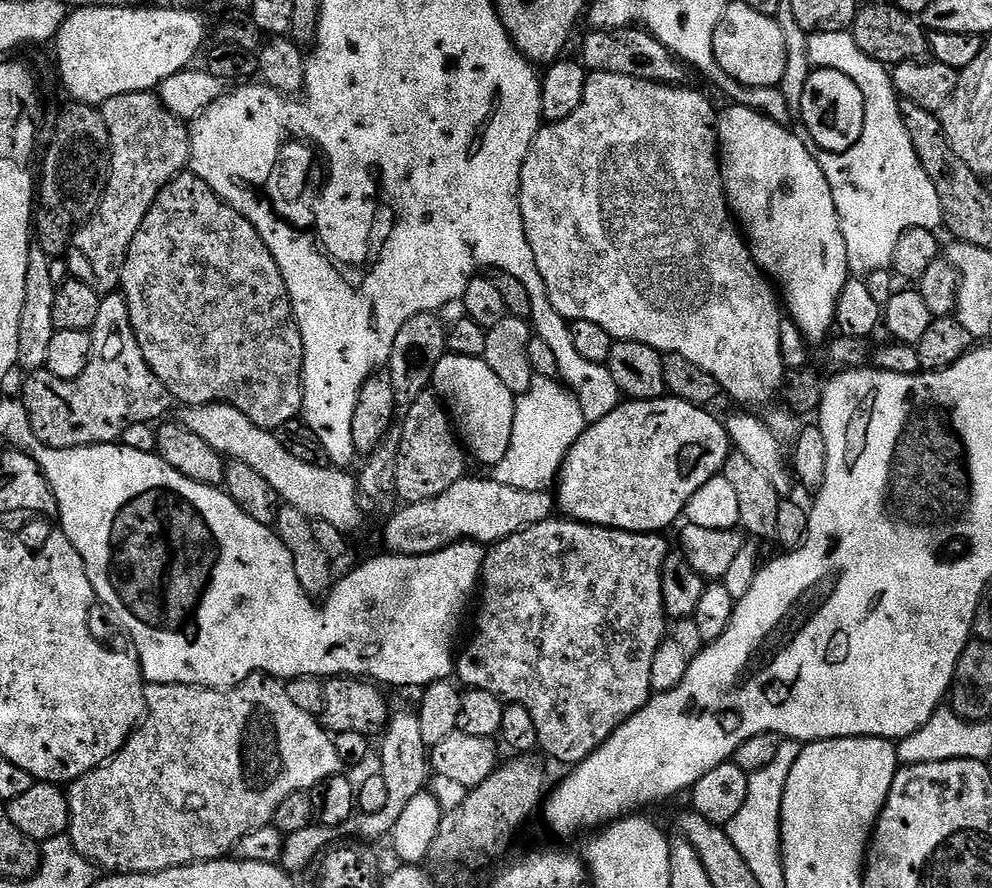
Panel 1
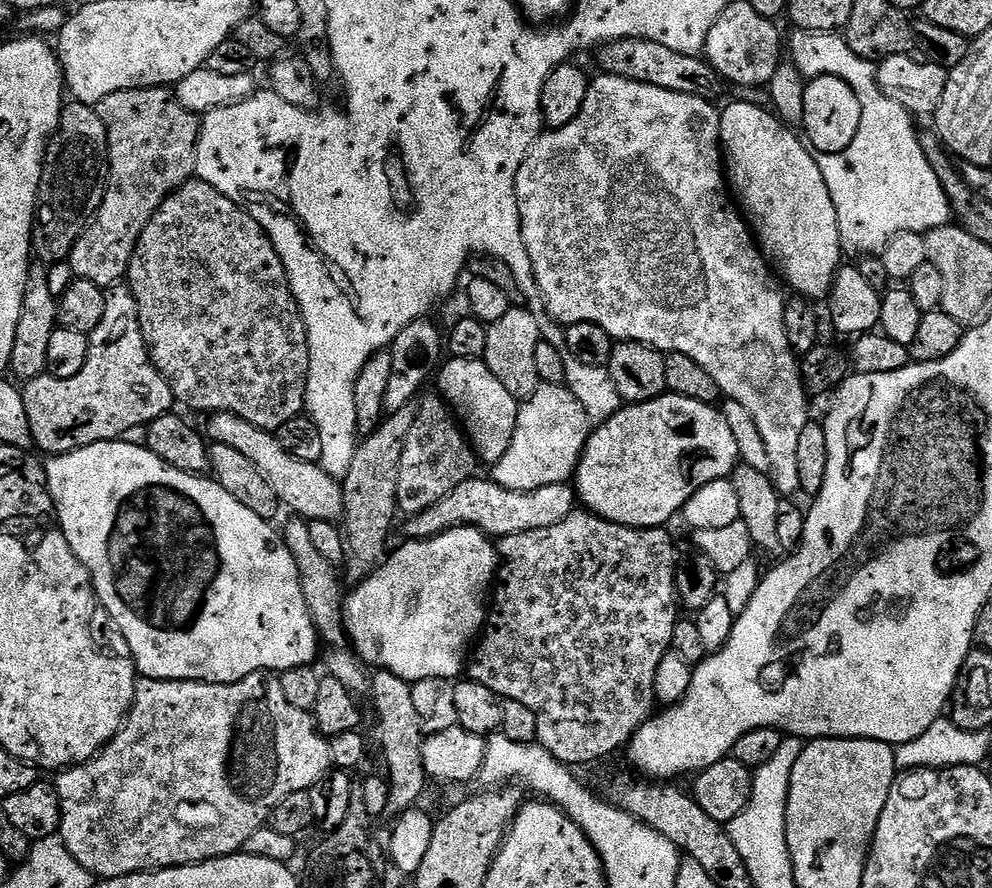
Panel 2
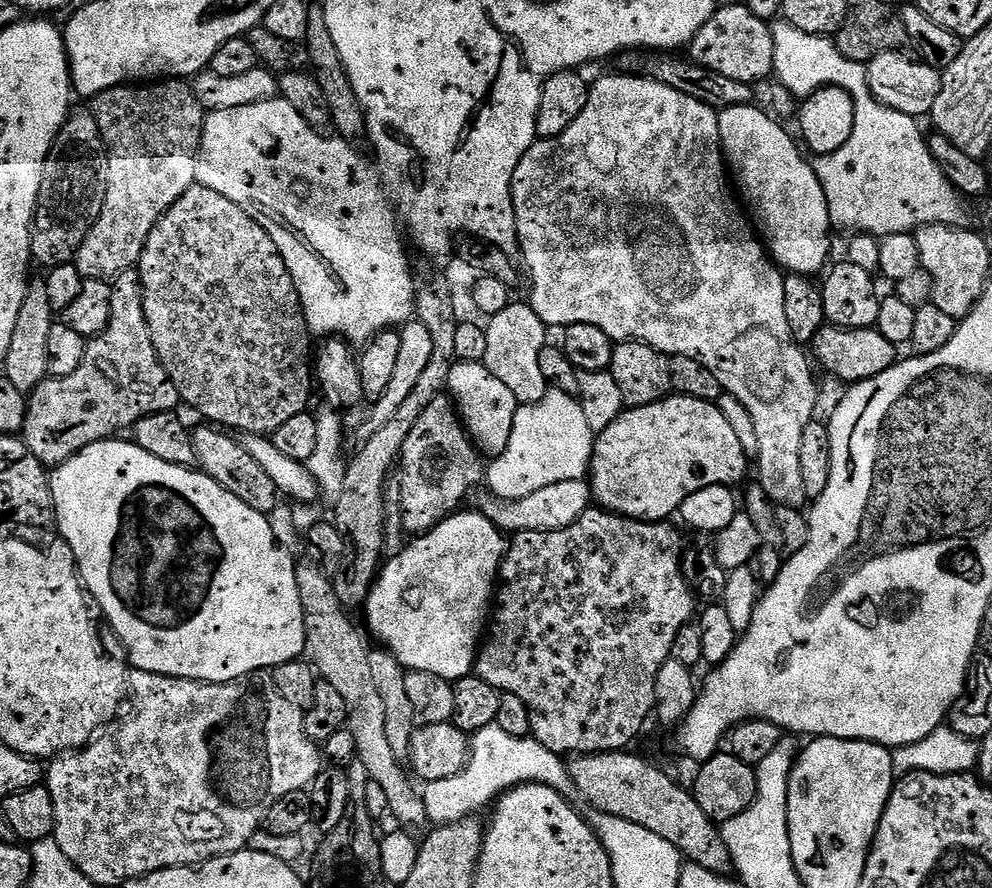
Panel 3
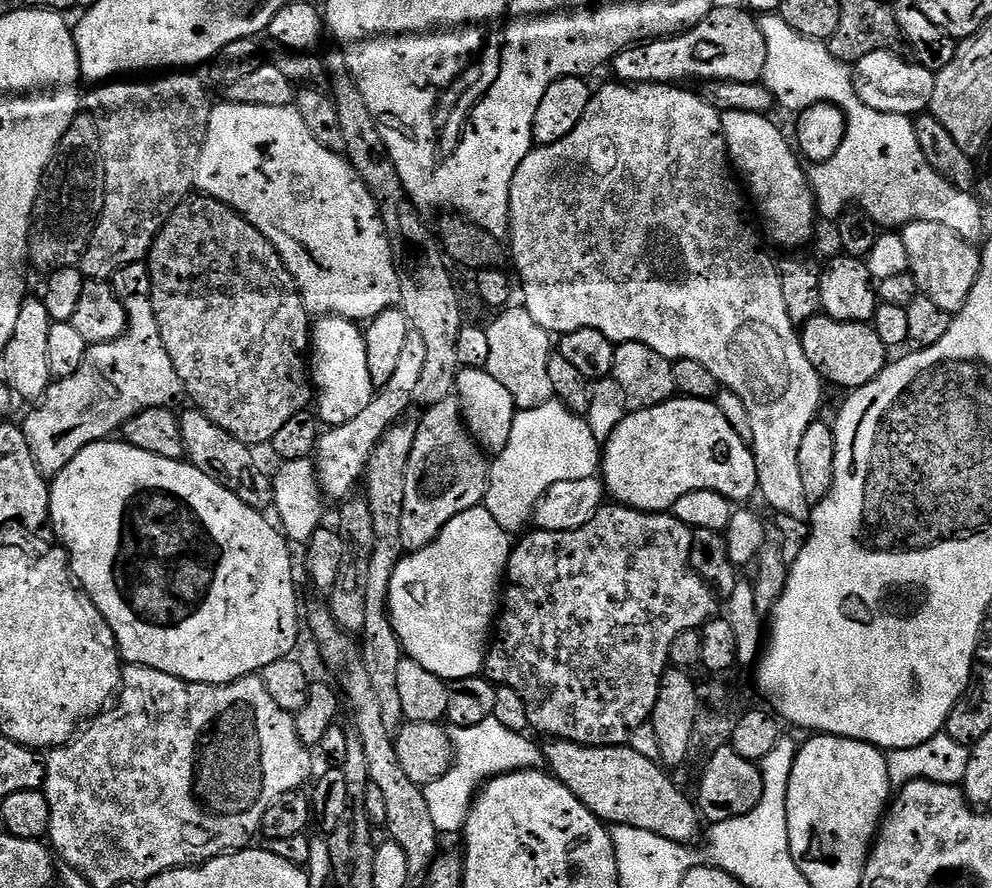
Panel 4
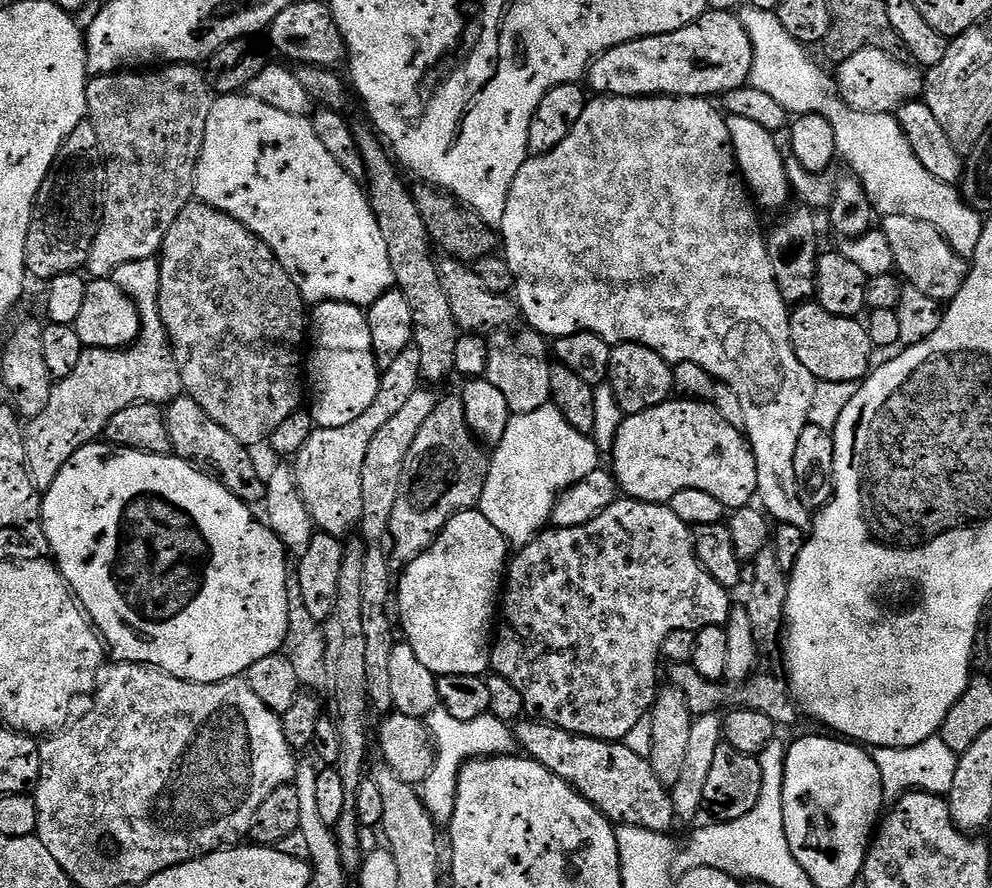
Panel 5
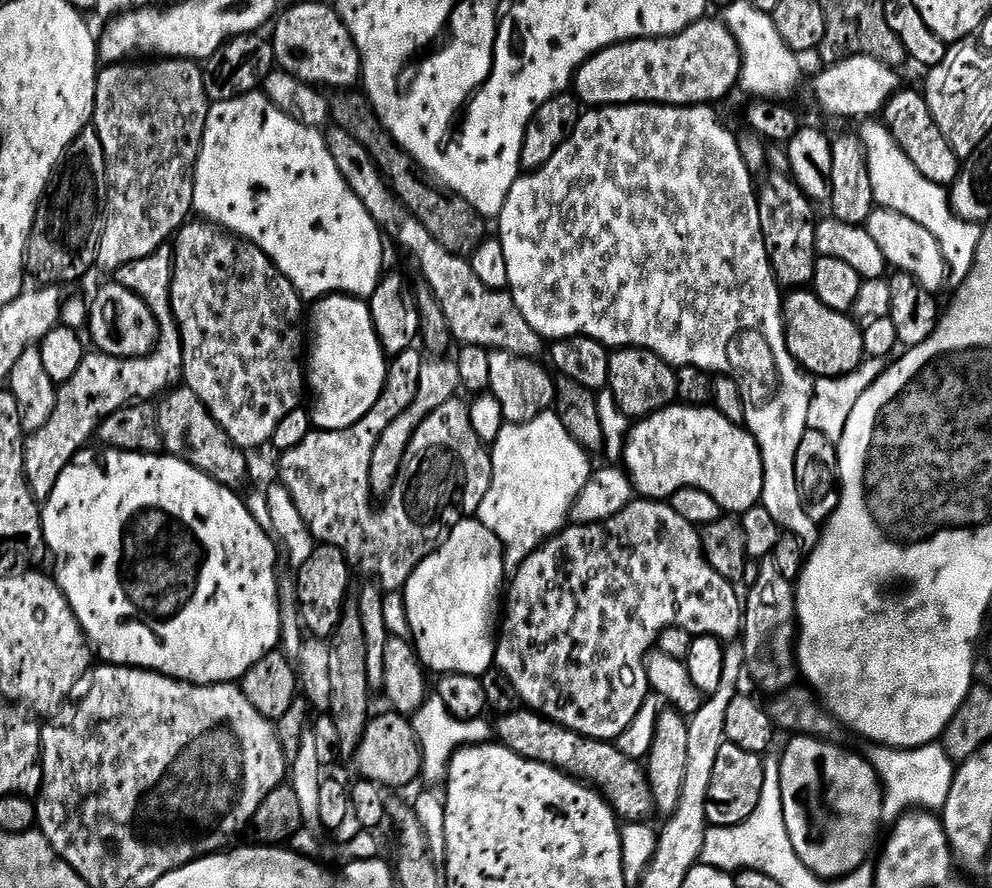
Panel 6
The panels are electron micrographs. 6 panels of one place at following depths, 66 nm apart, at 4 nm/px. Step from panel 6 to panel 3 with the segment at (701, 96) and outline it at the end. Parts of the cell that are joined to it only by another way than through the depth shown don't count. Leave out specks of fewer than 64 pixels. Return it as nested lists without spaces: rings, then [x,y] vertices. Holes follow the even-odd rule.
[[[744,2],[717,7],[710,22],[706,22],[692,43],[687,45],[686,52],[694,63],[701,64],[706,70],[714,70],[714,74],[726,74],[726,78],[753,86],[759,85],[759,80],[773,75],[774,38],[769,21],[754,15]]]

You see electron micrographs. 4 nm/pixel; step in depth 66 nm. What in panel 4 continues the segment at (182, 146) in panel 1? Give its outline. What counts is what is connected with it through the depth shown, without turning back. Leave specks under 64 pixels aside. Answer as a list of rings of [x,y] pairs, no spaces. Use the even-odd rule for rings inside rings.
[[[176,70],[161,75],[164,76],[161,80],[148,80],[145,84],[105,82],[93,87],[92,93],[83,97],[83,111],[94,118],[98,126],[100,149],[104,151],[104,205],[78,265],[79,271],[84,271],[88,280],[108,282],[118,270],[141,263],[170,214],[174,214],[178,205],[193,195],[196,167],[202,154],[214,100],[208,97],[209,85],[204,85],[192,75],[196,74]]]

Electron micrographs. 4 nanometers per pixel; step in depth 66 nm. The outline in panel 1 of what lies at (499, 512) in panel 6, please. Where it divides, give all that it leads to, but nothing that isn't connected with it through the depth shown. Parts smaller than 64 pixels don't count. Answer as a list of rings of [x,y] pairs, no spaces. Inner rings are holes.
[[[533,379],[530,388],[516,401],[510,450],[506,450],[506,458],[502,458],[502,462],[494,465],[494,478],[502,482],[502,486],[514,486],[514,490],[549,491],[557,483],[566,454],[570,454],[585,427],[578,398],[574,398],[574,394],[559,379]]]

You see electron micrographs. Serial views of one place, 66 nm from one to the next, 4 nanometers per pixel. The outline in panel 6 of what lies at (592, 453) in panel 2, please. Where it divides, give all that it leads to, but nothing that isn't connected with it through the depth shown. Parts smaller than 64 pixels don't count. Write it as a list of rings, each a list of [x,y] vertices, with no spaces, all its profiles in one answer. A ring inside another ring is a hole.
[[[673,402],[669,404],[668,407],[652,413],[650,416],[637,419],[635,423],[631,425],[628,441],[624,443],[622,464],[632,480],[633,489],[635,489],[641,497],[649,500],[667,501],[678,490],[682,490],[683,488],[698,488],[706,494],[710,494],[710,498],[714,498],[714,502],[718,502],[721,513],[724,514],[743,514],[749,512],[751,508],[757,507],[757,505],[761,503],[761,496],[763,494],[763,466],[762,458],[760,457],[760,448],[756,444],[756,439],[748,433],[747,428],[730,422],[730,418],[726,418],[714,406],[693,408],[691,404]]]

